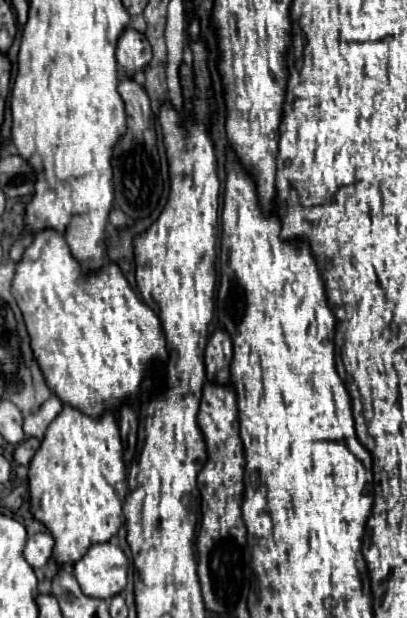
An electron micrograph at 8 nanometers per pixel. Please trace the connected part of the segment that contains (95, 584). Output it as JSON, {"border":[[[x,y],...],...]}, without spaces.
{"border":[[[97,543],[73,565],[73,575],[85,595],[109,601],[127,585],[127,557],[115,543]]]}

